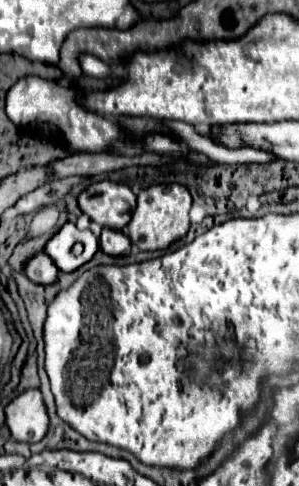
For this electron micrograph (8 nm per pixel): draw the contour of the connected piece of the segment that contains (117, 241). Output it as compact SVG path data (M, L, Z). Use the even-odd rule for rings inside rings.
M105 228L103 234L101 234L99 244L101 244L101 250L105 254L113 256L113 258L117 258L117 256L129 256L131 254L131 240L123 232L119 232L119 230Z

